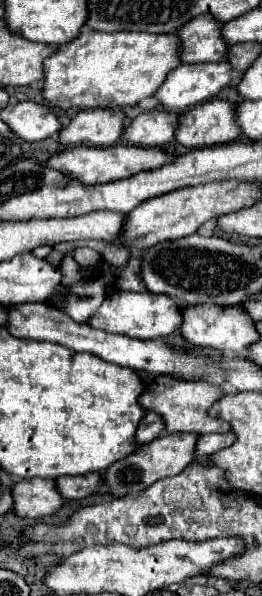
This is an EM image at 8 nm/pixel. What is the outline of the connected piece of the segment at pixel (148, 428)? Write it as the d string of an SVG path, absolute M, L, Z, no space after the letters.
M146 413L136 429L136 443L142 445L142 443L150 443L152 439L156 439L164 429L164 423L162 419L156 415L156 413Z

